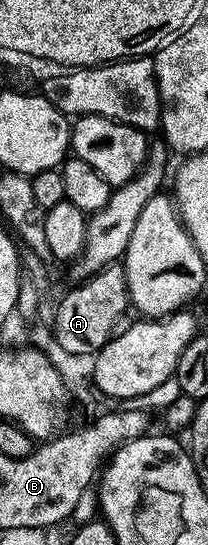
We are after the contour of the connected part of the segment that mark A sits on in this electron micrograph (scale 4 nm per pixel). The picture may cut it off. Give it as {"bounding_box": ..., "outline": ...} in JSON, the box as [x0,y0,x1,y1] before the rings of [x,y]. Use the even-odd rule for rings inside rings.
{"bounding_box":[52,262,130,355],"outline":[[[116,262],[111,267],[105,267],[97,275],[92,275],[81,280],[79,287],[74,287],[58,303],[54,311],[54,323],[52,330],[56,341],[61,348],[71,353],[90,353],[97,355],[102,346],[112,337],[112,325],[120,316],[127,314],[130,294],[128,293],[128,281],[126,280],[126,268],[121,262]]]}

